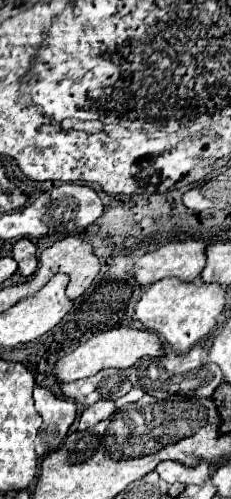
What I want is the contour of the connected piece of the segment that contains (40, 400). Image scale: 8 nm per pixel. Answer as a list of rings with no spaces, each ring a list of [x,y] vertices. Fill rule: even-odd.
[[[35,387],[33,401],[35,401],[37,413],[43,417],[43,425],[35,439],[35,451],[39,457],[43,457],[59,449],[71,423],[75,421],[77,407],[73,401],[57,397],[43,387]]]

